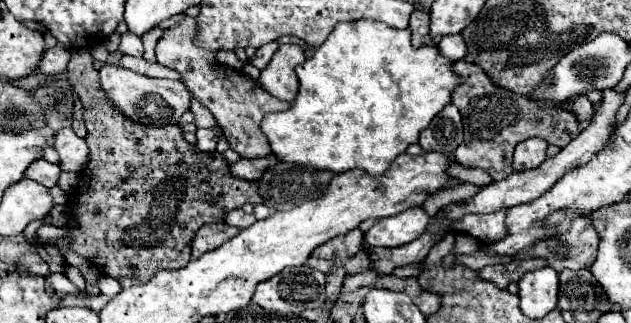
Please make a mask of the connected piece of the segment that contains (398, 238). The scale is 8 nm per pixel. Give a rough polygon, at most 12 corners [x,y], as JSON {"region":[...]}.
{"region":[[420,206],[374,224],[370,248],[396,248],[416,240],[430,216]]}

